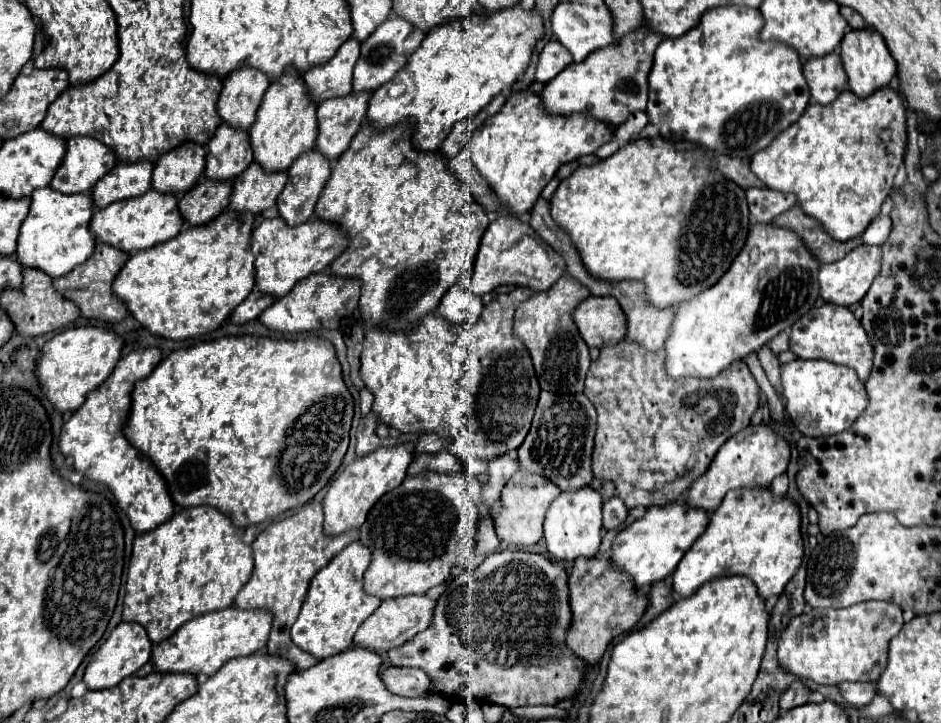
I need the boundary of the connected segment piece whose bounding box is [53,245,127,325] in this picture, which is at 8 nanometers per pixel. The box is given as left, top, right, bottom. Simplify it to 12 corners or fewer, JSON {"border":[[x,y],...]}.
{"border":[[109,245],[53,287],[83,317],[109,325],[127,311],[111,281],[127,261]]}

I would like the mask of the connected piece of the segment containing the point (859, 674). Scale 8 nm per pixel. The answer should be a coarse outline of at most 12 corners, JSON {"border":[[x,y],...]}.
{"border":[[813,609],[777,663],[801,681],[877,681],[901,609]]}

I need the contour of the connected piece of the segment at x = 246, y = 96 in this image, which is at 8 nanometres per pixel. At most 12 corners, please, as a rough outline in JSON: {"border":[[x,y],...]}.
{"border":[[251,67],[223,81],[221,121],[247,131],[269,85]]}

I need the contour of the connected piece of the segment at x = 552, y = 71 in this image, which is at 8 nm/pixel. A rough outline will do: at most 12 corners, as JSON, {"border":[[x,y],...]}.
{"border":[[559,41],[539,53],[535,81],[551,81],[571,63]]}

